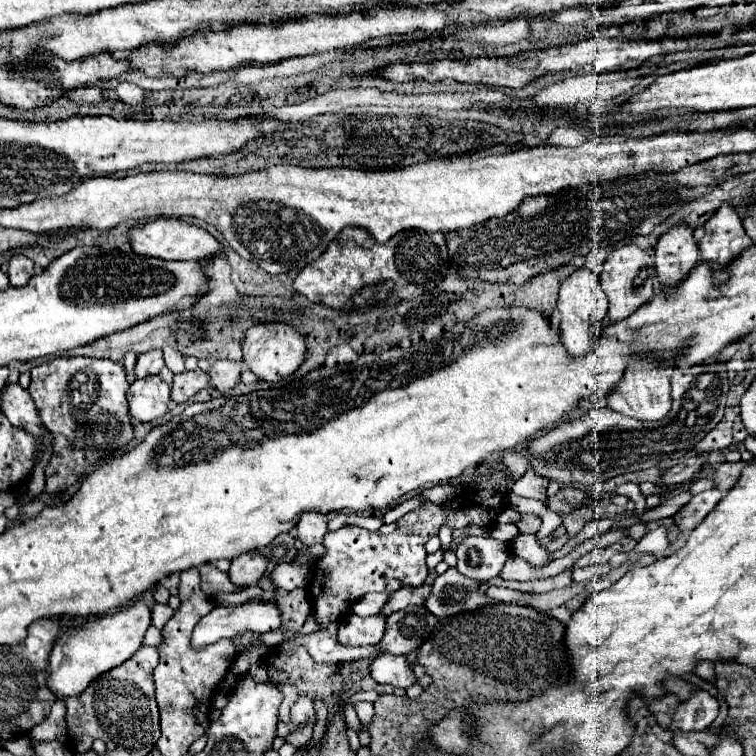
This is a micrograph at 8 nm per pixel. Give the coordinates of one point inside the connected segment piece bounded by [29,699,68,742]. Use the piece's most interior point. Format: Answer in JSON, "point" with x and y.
{"point":[54,727]}

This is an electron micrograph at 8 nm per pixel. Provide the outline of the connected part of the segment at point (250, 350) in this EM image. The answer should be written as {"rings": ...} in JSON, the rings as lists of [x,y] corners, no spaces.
{"rings":[[[261,323],[253,325],[243,339],[243,361],[247,367],[261,379],[269,383],[277,383],[289,375],[293,375],[305,359],[305,341],[299,331],[285,323]]]}

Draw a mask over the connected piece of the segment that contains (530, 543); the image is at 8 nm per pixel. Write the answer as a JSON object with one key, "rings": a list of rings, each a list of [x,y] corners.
{"rings":[[[519,535],[517,539],[513,539],[513,553],[535,567],[543,567],[549,561],[549,551],[535,535]]]}

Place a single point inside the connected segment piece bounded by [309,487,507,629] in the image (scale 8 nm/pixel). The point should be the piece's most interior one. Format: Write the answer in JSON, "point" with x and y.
{"point":[357,561]}

